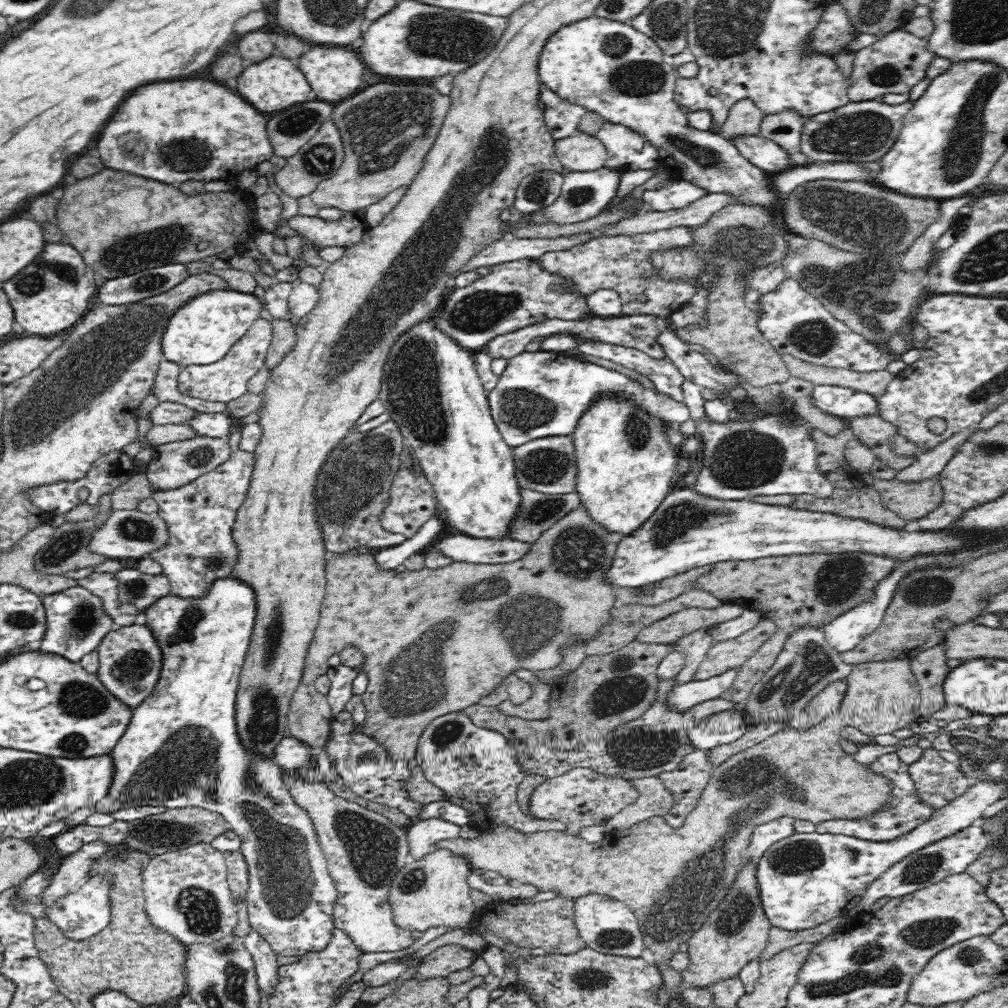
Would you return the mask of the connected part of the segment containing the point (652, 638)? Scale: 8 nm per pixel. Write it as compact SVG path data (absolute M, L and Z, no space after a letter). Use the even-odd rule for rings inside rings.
M722 603L718 608L711 609L685 608L646 626L639 632L637 640L648 644L676 643L682 636L688 636L700 628L732 620L740 616L744 609L745 607L732 603Z

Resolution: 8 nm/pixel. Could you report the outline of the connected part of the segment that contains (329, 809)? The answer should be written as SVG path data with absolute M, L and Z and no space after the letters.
M283 775L289 793L296 804L303 808L312 819L317 839L324 856L327 870L337 891L337 902L334 908L335 928L348 934L352 943L364 953L398 952L412 946L416 940L412 931L399 928L394 923L395 917L389 904L392 880L404 865L410 861L406 829L394 824L386 816L372 812L368 807L351 803L336 795L329 787L329 781L306 782L300 775Z

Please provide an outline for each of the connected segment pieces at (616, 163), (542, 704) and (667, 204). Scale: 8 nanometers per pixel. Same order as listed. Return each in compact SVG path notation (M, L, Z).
M605 120L595 136L604 143L607 150L604 167L637 171L658 166L656 145L650 145L644 135L626 125Z
M542 683L534 684L532 694L527 701L516 705L510 701L498 704L498 710L510 716L523 718L524 720L544 720L549 717L551 704L552 685Z
M678 179L668 180L659 190L646 190L640 200L648 202L647 206L652 211L667 211L670 209L684 208L695 200L702 198L707 192L699 186Z

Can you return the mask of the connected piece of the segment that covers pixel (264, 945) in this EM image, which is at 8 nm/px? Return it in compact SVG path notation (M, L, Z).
M252 930L243 938L246 949L252 953L256 969L256 980L259 988L270 997L274 986L278 984L278 955L270 944L258 933Z

